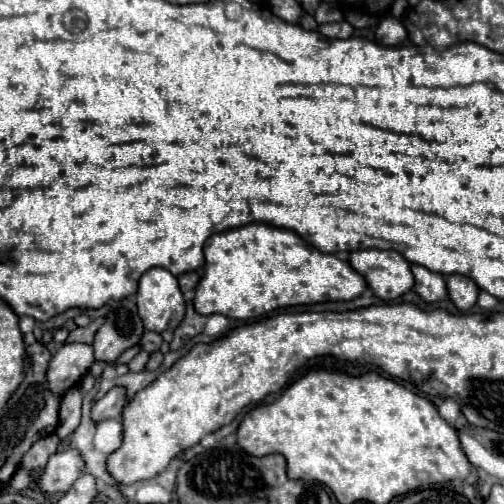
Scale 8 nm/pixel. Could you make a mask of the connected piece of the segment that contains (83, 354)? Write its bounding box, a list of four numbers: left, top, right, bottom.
[47,344,95,394]

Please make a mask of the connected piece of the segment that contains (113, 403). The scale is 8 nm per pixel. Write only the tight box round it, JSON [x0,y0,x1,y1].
[93,386,127,420]

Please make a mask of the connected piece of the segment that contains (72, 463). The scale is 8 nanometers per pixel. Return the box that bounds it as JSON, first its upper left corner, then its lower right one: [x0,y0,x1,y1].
[39,448,83,492]

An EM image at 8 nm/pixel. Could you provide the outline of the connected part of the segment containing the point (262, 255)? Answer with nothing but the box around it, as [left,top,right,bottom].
[195,222,365,320]

